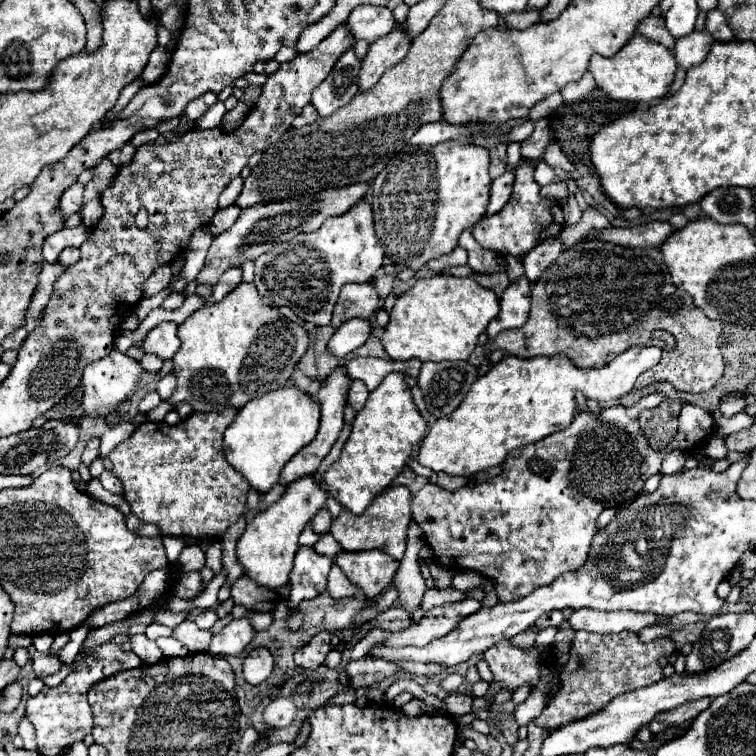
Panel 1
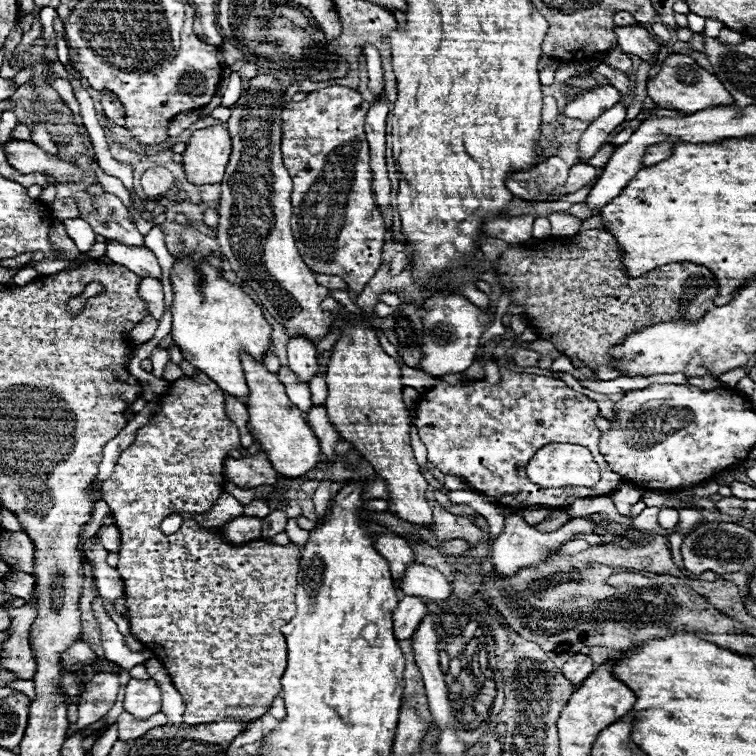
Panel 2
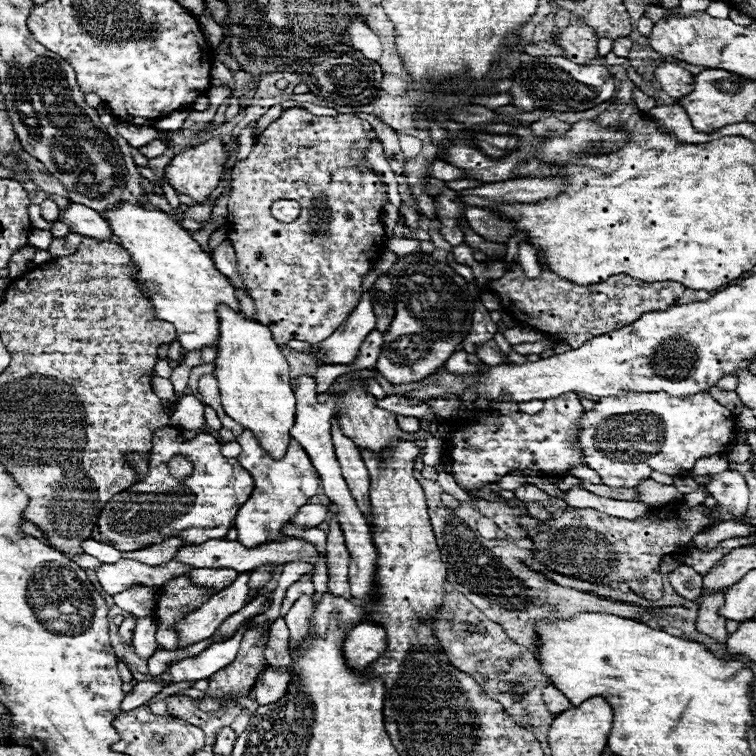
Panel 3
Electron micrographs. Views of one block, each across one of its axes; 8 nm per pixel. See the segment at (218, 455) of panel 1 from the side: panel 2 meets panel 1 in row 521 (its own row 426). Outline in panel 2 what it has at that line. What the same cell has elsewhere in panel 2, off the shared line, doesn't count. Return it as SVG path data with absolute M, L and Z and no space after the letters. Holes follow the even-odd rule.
M198 372L194 376L182 376L180 380L176 380L176 384L170 384L170 390L160 398L160 410L150 418L150 424L142 426L136 432L134 442L120 454L114 474L108 478L108 482L102 484L102 498L106 500L106 504L112 510L112 516L116 520L116 526L120 530L120 562L118 562L118 572L124 580L124 594L126 594L126 610L128 610L128 620L130 620L130 632L148 648L154 652L154 658L162 660L164 668L168 670L172 684L176 686L176 690L182 694L184 702L186 702L186 712L184 712L184 722L186 724L204 724L204 722L220 722L220 720L242 720L242 722L252 722L264 714L268 714L272 700L280 694L280 678L286 670L288 664L288 654L286 654L286 640L280 632L280 628L292 620L292 616L296 614L296 604L294 604L294 596L296 596L296 574L298 574L298 562L302 556L300 546L296 544L288 544L288 546L278 546L272 544L268 540L262 542L246 542L246 544L228 544L222 536L220 530L208 530L204 526L198 526L192 516L194 514L206 514L210 512L212 504L216 504L216 500L220 498L220 494L224 492L224 460L228 458L230 450L240 450L240 432L238 428L232 424L232 420L226 416L226 404L224 404L224 392L216 386L216 382L212 382L204 372ZM170 514L180 514L184 524L176 534L162 534L160 530L160 522L170 516Z

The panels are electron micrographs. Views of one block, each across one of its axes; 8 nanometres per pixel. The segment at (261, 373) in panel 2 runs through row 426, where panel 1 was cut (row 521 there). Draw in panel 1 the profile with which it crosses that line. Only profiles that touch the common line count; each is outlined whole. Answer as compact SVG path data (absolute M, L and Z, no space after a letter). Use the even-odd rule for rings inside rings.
M304 476L288 484L280 500L274 502L264 512L260 512L246 526L246 532L238 540L236 554L248 578L256 580L260 586L266 586L266 588L278 588L288 582L294 554L298 550L298 536L308 526L312 516L316 516L316 512L324 506L326 502L324 496L326 496L324 486L316 482L314 476Z

